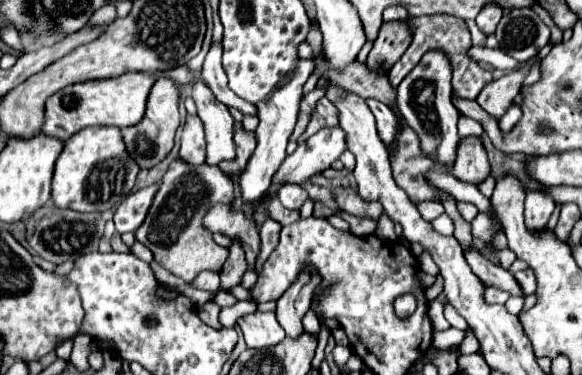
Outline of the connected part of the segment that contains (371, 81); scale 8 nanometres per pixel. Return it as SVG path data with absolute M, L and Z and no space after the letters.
M323 56L323 68L319 72L313 72L313 76L308 78L303 86L303 94L312 91L316 85L317 80L325 76L327 80L335 82L337 86L351 90L355 94L361 94L361 98L375 98L379 102L385 102L387 106L395 106L395 98L397 98L397 90L389 84L387 76L379 76L375 72L369 72L365 64L359 64L357 60L353 64L349 64L343 72L337 72L329 66L327 58Z

